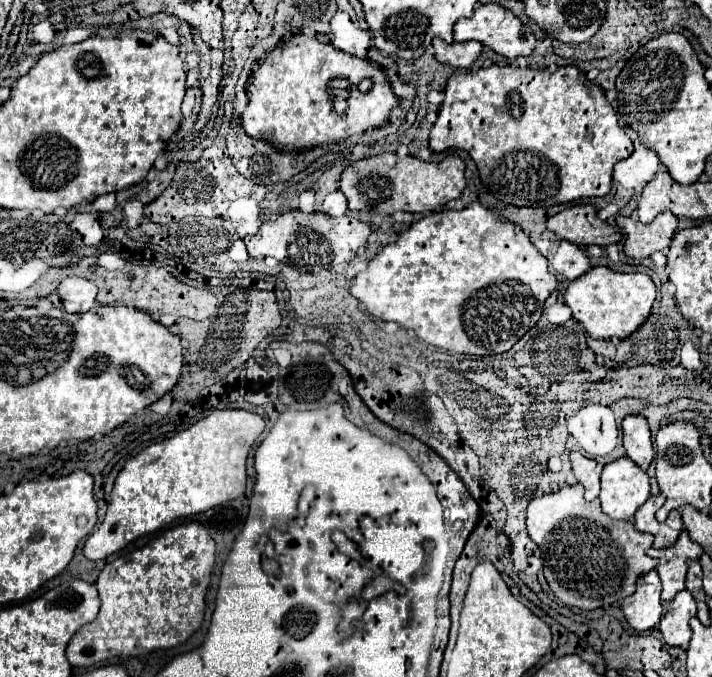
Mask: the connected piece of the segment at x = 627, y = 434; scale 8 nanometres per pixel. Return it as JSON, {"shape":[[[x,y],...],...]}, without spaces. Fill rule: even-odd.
{"shape":[[[630,414],[622,422],[622,432],[624,432],[624,448],[630,460],[634,460],[642,470],[648,470],[654,450],[652,450],[652,440],[650,440],[650,428],[644,416],[640,414]]]}

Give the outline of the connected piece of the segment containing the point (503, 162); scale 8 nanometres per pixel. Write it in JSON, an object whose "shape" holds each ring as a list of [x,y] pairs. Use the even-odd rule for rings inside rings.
{"shape":[[[492,64],[490,68],[480,68],[478,72],[464,72],[464,74],[456,72],[456,74],[452,74],[448,78],[444,96],[446,98],[444,98],[444,102],[440,106],[438,120],[436,120],[436,124],[430,130],[430,148],[434,152],[442,152],[446,148],[466,150],[472,156],[472,160],[476,162],[484,186],[498,200],[502,200],[506,204],[512,204],[512,206],[554,206],[554,204],[574,202],[574,200],[592,198],[592,196],[606,196],[610,192],[610,184],[612,184],[612,166],[618,160],[628,158],[632,154],[632,140],[618,126],[616,112],[606,102],[604,90],[600,86],[596,86],[594,82],[590,82],[584,76],[584,72],[580,72],[576,66],[562,66],[556,72],[550,72],[550,70],[530,70],[530,68],[518,68],[518,66],[504,66],[504,68],[500,68],[500,66]]]}

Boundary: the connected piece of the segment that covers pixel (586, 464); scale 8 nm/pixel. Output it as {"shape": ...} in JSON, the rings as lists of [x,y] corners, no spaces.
{"shape":[[[570,452],[570,460],[572,460],[572,472],[574,472],[576,480],[586,488],[584,498],[594,500],[598,496],[598,492],[600,492],[602,464],[582,456],[580,452]]]}

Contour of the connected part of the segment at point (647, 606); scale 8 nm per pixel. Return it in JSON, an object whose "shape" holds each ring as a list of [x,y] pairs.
{"shape":[[[650,570],[648,574],[642,574],[636,582],[636,592],[622,600],[620,608],[624,612],[626,622],[638,630],[650,630],[660,622],[662,616],[662,604],[660,604],[660,578],[656,570]]]}

